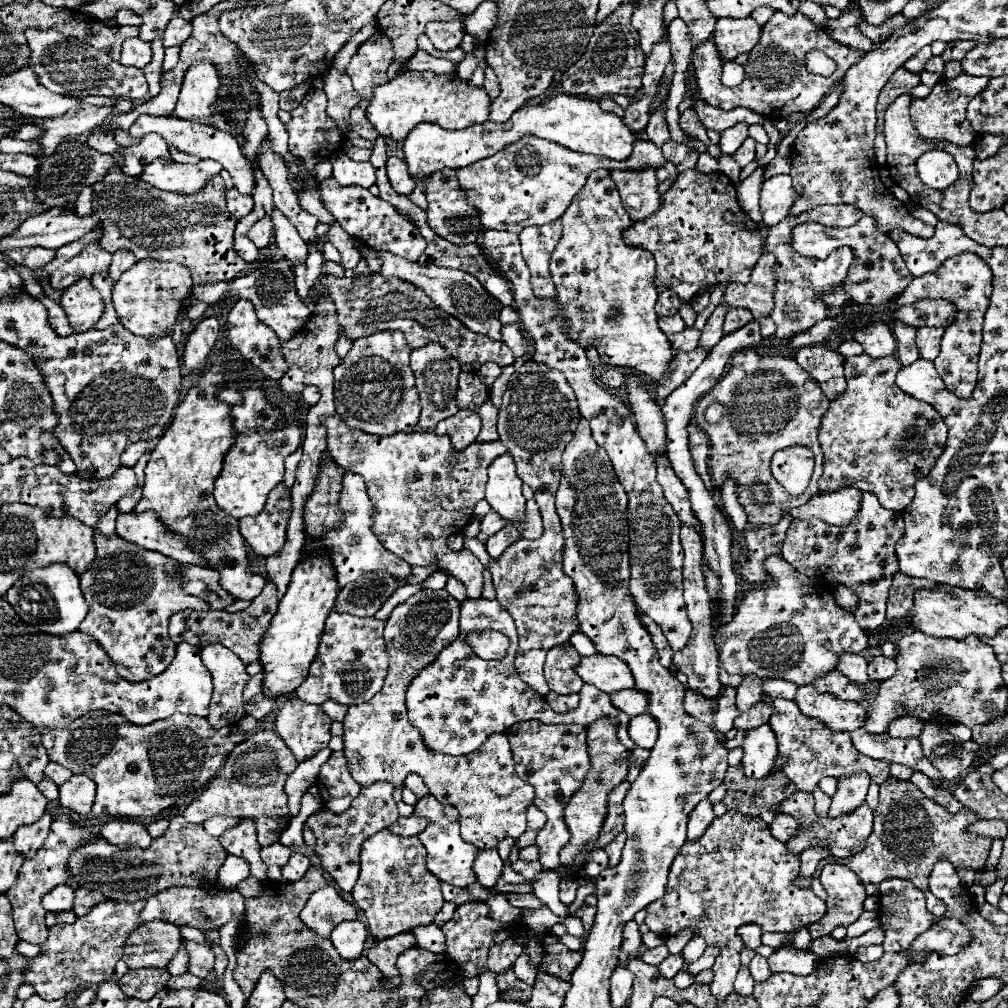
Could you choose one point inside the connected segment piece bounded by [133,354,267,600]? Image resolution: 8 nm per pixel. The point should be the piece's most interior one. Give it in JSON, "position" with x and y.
{"position":[179,478]}

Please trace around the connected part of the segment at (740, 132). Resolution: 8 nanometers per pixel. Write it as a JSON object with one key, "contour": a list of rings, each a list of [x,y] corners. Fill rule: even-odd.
{"contour":[[[735,124],[727,130],[723,130],[721,140],[719,140],[721,152],[723,154],[735,154],[745,138],[747,138],[747,124]]]}

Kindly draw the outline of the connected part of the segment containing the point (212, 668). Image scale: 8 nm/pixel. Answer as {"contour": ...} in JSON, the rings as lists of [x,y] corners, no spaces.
{"contour":[[[207,644],[205,648],[201,648],[201,658],[203,664],[207,666],[207,670],[213,676],[213,698],[209,704],[209,724],[213,728],[223,728],[223,726],[231,726],[237,724],[237,720],[245,714],[243,712],[243,688],[247,684],[247,680],[251,678],[245,670],[245,664],[237,658],[237,654],[233,654],[229,648],[225,648],[223,644]]]}

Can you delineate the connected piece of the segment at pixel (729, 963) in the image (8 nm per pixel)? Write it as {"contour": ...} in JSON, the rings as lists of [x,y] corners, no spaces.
{"contour":[[[727,812],[721,818],[715,818],[705,834],[697,842],[685,842],[675,856],[669,872],[667,892],[663,898],[651,902],[647,910],[645,924],[651,932],[661,936],[677,934],[685,928],[691,928],[697,936],[705,938],[709,946],[719,948],[719,956],[713,964],[713,982],[709,984],[711,994],[717,1000],[725,1000],[733,992],[733,982],[737,970],[741,968],[739,952],[743,948],[743,940],[737,934],[739,926],[743,924],[759,924],[765,932],[773,930],[795,930],[801,926],[809,926],[823,918],[825,902],[813,894],[811,888],[801,888],[799,882],[799,854],[791,852],[785,844],[775,840],[769,832],[769,826],[761,818],[743,816],[737,812]]]}

